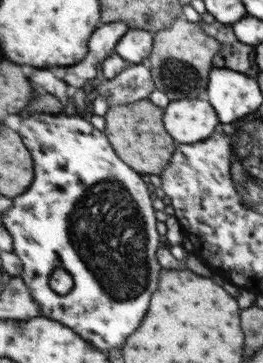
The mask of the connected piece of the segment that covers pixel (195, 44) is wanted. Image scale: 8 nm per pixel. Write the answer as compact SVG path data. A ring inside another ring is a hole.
M176 18L172 26L158 31L153 38L153 47L146 63L151 70L155 89L164 92L170 101L204 96L202 92L206 92L209 73L214 68L212 60L220 48L222 43L206 34L199 23Z

